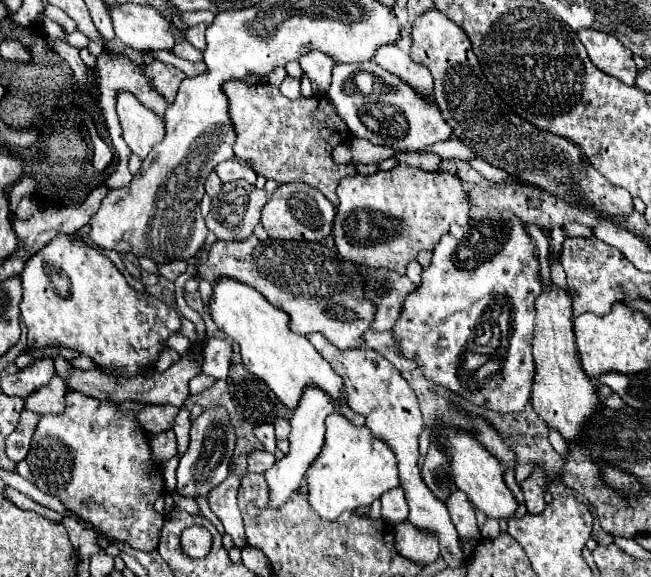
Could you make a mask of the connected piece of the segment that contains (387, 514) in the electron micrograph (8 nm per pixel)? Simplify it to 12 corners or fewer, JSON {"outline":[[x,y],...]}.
{"outline":[[400,487],[384,493],[382,519],[396,525],[408,519],[408,503]]}

